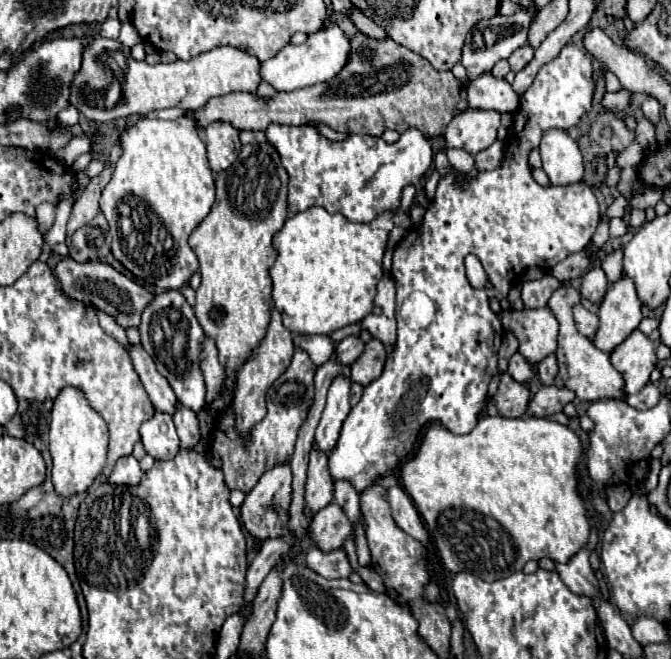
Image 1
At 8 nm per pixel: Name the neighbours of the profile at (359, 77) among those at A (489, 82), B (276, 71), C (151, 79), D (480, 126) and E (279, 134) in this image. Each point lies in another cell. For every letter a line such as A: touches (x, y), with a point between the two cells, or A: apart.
A: touches (466, 95)
B: touches (326, 80)
C: touches (225, 94)
D: touches (451, 120)
E: touches (286, 125)

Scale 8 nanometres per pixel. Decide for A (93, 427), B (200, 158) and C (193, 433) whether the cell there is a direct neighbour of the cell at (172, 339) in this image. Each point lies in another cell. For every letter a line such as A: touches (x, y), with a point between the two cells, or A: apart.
A: apart
B: touches (172, 288)
C: touches (187, 407)

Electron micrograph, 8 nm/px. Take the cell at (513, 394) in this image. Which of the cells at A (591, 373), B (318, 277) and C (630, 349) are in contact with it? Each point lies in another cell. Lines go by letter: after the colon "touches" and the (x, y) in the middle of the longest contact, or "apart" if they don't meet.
A: apart
B: apart
C: apart

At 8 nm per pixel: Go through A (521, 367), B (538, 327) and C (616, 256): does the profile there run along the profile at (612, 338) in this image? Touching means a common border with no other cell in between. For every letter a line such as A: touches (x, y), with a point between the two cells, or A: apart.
A: apart
B: apart
C: touches (616, 280)

